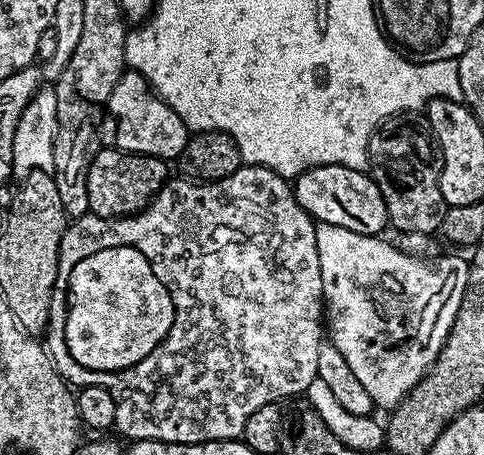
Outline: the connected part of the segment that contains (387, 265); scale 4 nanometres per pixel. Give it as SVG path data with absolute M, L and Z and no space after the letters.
M316 224L316 245L318 246L318 262L322 270L322 286L324 287L324 311L326 313L327 339L346 358L350 370L362 382L362 387L370 394L373 405L377 409L391 410L418 386L418 382L428 373L432 363L438 358L442 346L446 342L446 334L454 322L454 314L458 314L458 302L462 302L462 290L466 290L466 278L468 277L468 260L460 256L440 256L433 264L427 264L427 259L413 256L411 252L404 252L395 243L384 240L380 236L367 236L358 234L354 230L346 230L342 226L330 226L329 224Z

